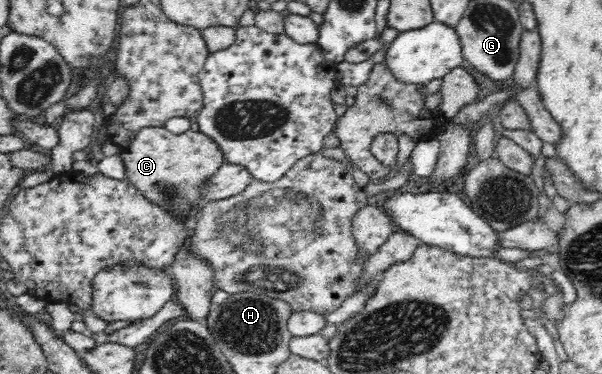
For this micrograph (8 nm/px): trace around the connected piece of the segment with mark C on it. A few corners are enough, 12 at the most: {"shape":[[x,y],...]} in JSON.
{"shape":[[145,127],[119,155],[145,198],[191,220],[224,163],[201,131]]}

